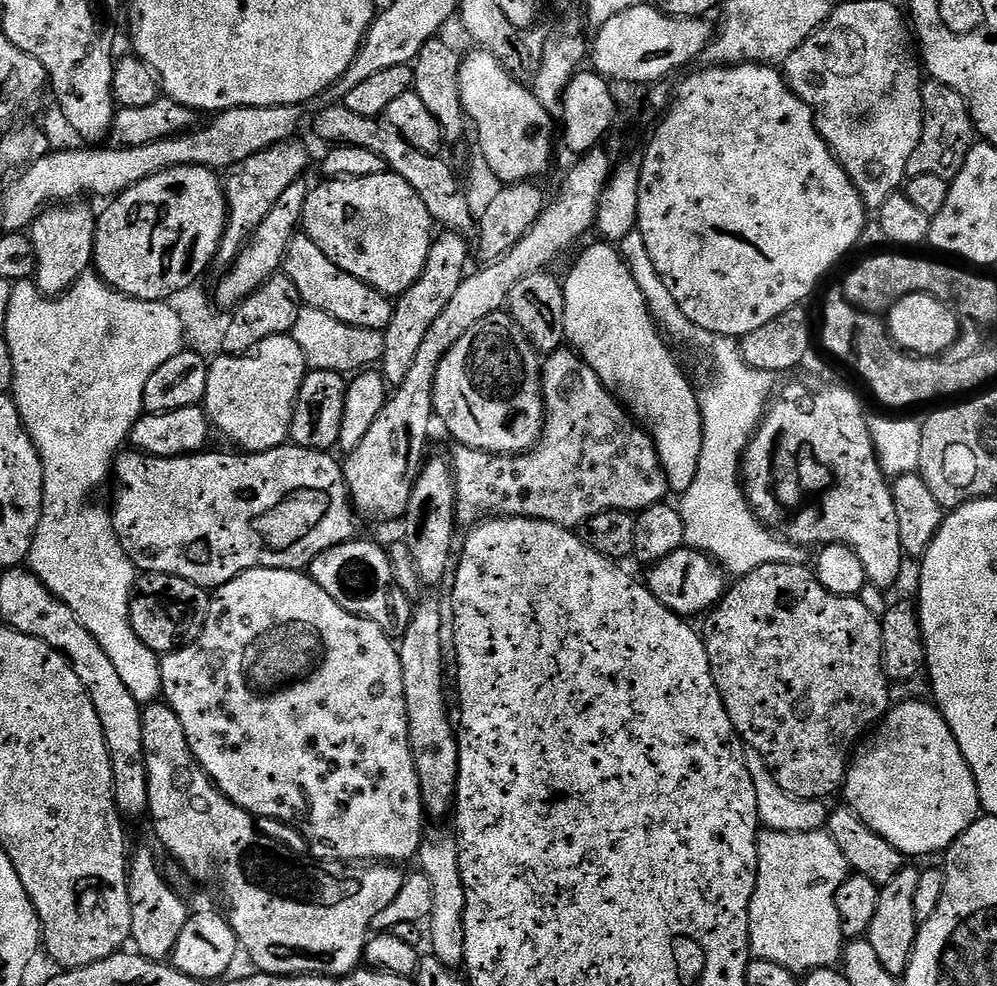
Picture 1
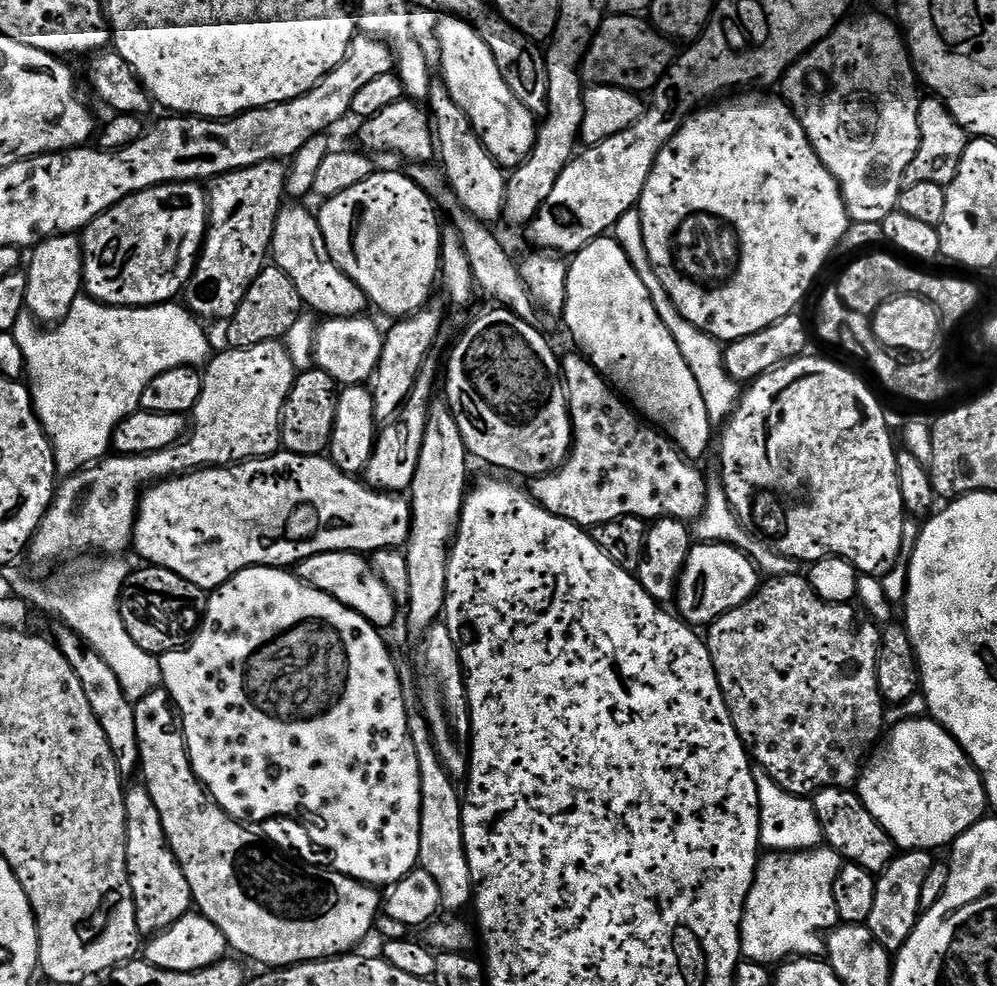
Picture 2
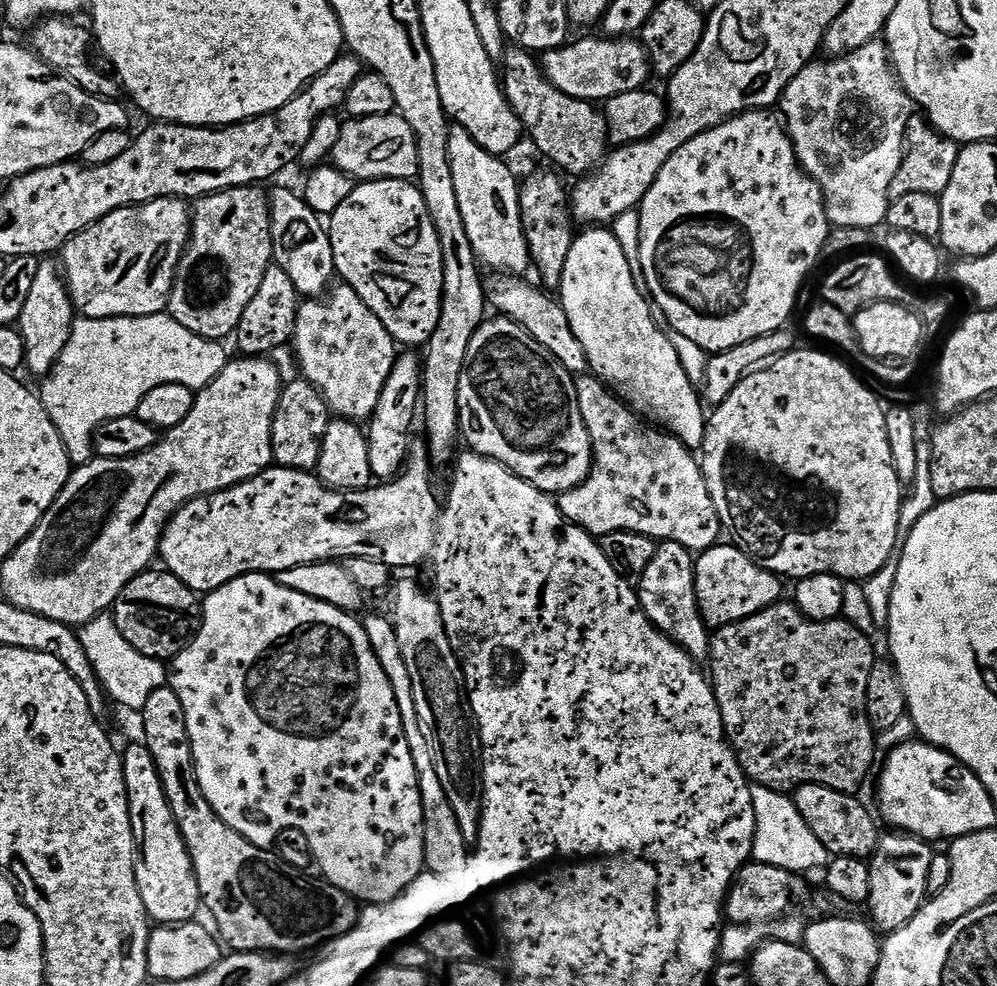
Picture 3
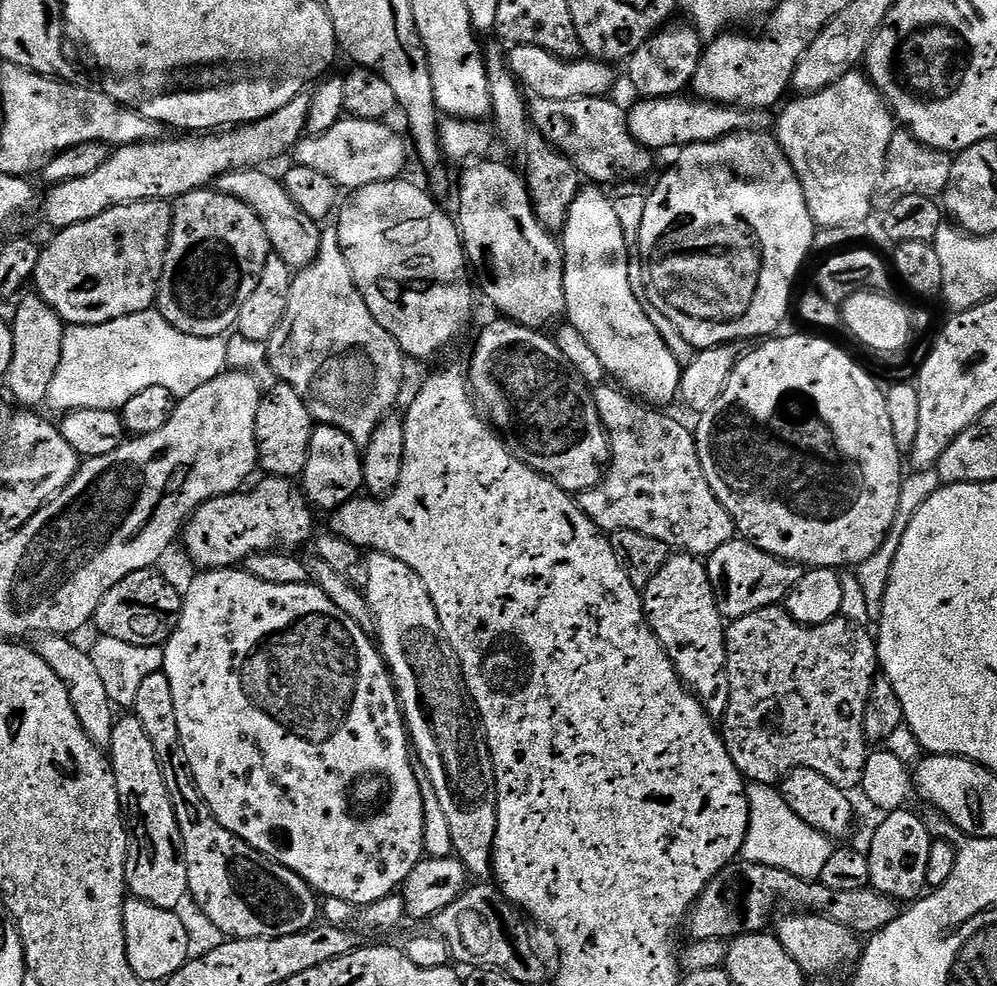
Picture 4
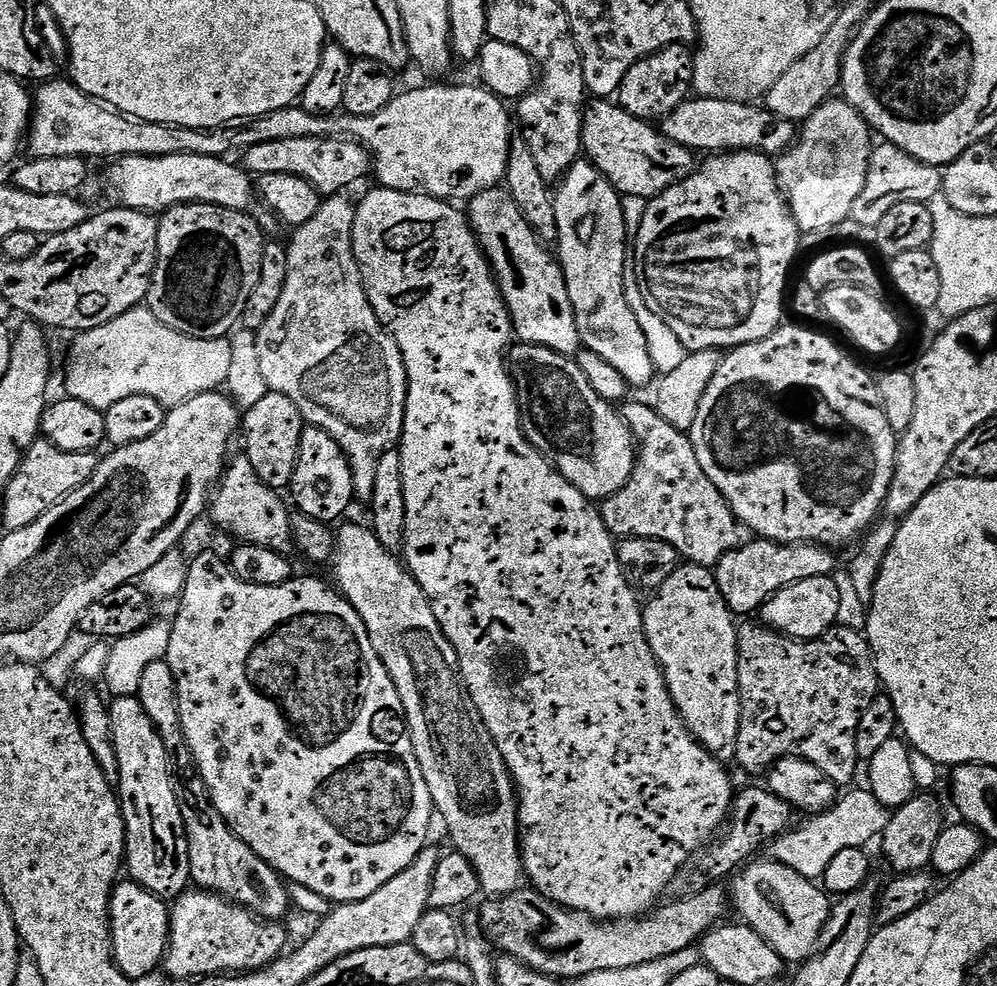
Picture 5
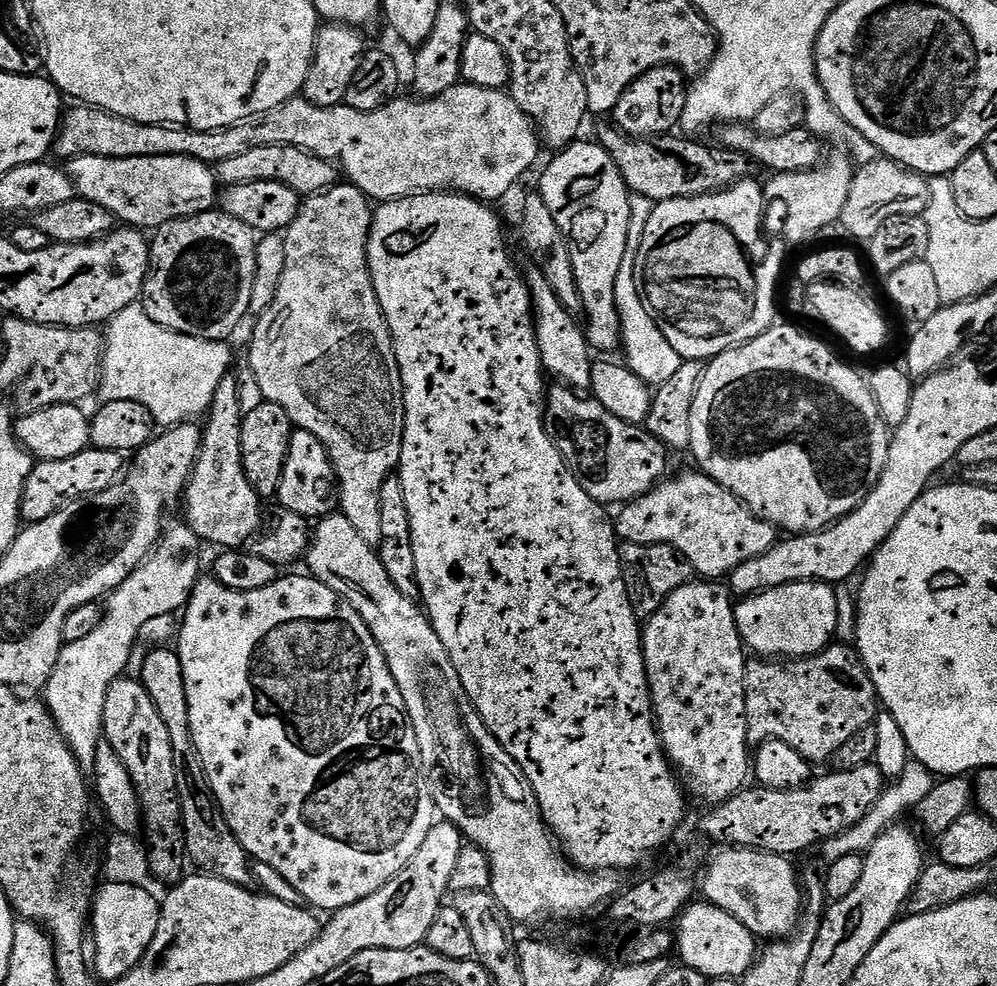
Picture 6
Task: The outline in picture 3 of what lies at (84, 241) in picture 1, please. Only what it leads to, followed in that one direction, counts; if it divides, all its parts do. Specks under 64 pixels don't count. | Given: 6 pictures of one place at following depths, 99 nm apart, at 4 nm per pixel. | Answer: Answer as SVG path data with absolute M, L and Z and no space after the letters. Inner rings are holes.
M41 259L38 274L26 298L18 321L18 331L24 343L24 368L32 371L37 378L42 378L52 371L56 359L62 354L69 336L72 335L74 309L68 297L67 283L62 279L59 267L51 264L51 259Z

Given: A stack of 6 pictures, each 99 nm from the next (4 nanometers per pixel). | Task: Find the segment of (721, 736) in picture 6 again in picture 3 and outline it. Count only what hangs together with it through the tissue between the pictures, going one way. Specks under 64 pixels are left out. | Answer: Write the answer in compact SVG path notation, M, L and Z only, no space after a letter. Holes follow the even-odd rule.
M674 540L657 543L656 553L650 558L650 566L638 578L640 608L654 627L671 637L693 660L704 662L710 656L710 629L700 612L696 593L696 562L694 554L686 546Z

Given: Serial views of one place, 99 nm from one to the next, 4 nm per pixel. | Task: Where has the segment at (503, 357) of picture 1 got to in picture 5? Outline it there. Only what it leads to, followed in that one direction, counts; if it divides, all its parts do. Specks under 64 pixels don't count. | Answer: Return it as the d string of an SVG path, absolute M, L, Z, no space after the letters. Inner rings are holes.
M517 343L507 357L512 383L516 386L516 399L520 402L524 437L557 468L580 493L593 502L610 499L626 482L636 465L636 441L626 426L623 415L607 404L586 382L586 374L575 359L558 354L549 348Z

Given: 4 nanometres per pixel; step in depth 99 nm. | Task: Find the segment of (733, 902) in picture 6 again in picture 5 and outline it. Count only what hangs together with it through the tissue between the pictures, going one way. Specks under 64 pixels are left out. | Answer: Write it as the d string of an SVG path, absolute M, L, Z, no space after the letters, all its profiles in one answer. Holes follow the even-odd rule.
M773 858L759 860L739 869L731 881L735 911L737 908L739 919L753 928L784 961L799 966L818 951L820 935L832 913L833 901L815 879L803 877Z

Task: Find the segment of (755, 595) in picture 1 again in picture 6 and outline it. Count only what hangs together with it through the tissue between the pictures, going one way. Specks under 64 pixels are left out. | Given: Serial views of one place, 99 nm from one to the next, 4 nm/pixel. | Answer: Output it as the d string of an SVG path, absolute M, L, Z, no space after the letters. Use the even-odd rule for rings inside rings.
M839 642L829 644L824 651L814 656L749 659L746 663L744 689L749 741L756 746L767 740L786 742L786 746L794 746L798 754L816 766L823 760L831 761L849 738L854 738L858 730L869 727L878 715L876 687L860 661L859 652L855 647Z

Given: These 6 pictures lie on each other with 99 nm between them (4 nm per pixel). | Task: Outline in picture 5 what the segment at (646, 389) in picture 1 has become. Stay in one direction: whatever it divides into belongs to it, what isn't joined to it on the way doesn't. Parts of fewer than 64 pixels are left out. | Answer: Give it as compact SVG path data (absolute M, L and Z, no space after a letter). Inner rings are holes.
M578 162L560 181L554 199L558 214L558 259L566 278L566 290L570 290L570 302L574 306L581 345L594 350L598 358L606 358L606 362L610 362L610 366L614 366L614 370L618 370L618 374L622 374L630 386L651 385L657 370L650 358L650 346L646 346L646 334L642 334L642 326L638 326L638 318L634 318L634 310L630 310L630 302L626 302L624 259L630 256L630 238L622 218L620 193L593 164Z

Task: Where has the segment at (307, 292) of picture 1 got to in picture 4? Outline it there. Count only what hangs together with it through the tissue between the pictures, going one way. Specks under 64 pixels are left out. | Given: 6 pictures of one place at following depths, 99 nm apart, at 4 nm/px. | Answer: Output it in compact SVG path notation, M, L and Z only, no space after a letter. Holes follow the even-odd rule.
M243 168L238 172L228 172L220 177L218 191L226 196L238 198L251 206L266 230L269 249L280 256L282 262L286 262L286 266L299 270L314 262L320 245L321 225L315 220L306 218L306 214L298 210L298 206L290 198L283 183L277 177L275 180L268 170Z

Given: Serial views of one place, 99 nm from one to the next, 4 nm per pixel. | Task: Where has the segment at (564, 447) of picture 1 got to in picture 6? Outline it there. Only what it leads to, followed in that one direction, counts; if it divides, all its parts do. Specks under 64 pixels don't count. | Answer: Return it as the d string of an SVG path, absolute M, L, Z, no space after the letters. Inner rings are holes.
M699 470L669 475L637 500L630 500L614 516L616 535L626 544L669 544L690 562L697 577L713 582L731 577L742 562L766 554L776 545L778 530L760 520L730 490Z

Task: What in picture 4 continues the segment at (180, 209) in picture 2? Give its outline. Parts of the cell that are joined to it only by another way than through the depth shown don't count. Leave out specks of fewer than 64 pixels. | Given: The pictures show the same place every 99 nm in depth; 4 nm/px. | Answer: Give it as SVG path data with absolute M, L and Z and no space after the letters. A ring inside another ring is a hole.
M166 200L119 204L98 214L98 218L59 229L53 235L56 237L40 249L34 277L35 295L43 298L68 326L105 324L114 322L114 318L126 318L130 314L149 311L156 303L156 291L162 278L171 229L172 205Z

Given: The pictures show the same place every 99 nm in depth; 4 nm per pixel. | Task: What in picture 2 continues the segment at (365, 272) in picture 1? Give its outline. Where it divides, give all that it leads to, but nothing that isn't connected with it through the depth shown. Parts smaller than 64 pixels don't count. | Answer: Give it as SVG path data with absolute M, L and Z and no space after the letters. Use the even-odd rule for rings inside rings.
M373 171L366 182L342 190L342 194L319 206L320 237L326 242L330 258L364 291L373 309L377 308L391 318L403 318L419 312L433 299L432 287L435 284L437 287L440 275L441 217L432 197L427 196L407 174L403 171Z

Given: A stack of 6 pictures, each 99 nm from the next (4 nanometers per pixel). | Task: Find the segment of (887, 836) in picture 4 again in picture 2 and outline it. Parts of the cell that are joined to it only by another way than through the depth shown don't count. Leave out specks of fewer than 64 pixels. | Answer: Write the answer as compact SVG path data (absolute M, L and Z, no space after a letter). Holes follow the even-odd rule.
M928 850L901 851L883 872L876 876L876 893L874 906L870 910L870 918L866 927L874 938L889 954L899 952L900 947L910 938L915 930L916 923L920 921L922 909L922 885L926 883L926 874L930 874L934 863L933 853Z

